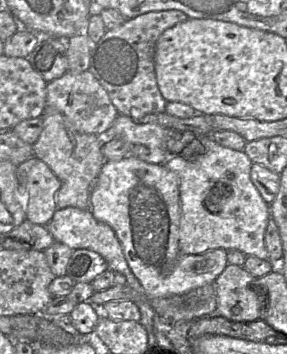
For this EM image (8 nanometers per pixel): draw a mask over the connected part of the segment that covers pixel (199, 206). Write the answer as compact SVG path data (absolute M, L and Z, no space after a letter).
M210 135L196 136L205 149L203 155L194 160L176 156L164 163L179 178L181 219L178 250L182 255L192 255L218 248L235 249L243 252L246 256L268 259L264 236L270 219L270 205L264 201L251 181L250 172L253 162L243 150L233 150L220 146Z

